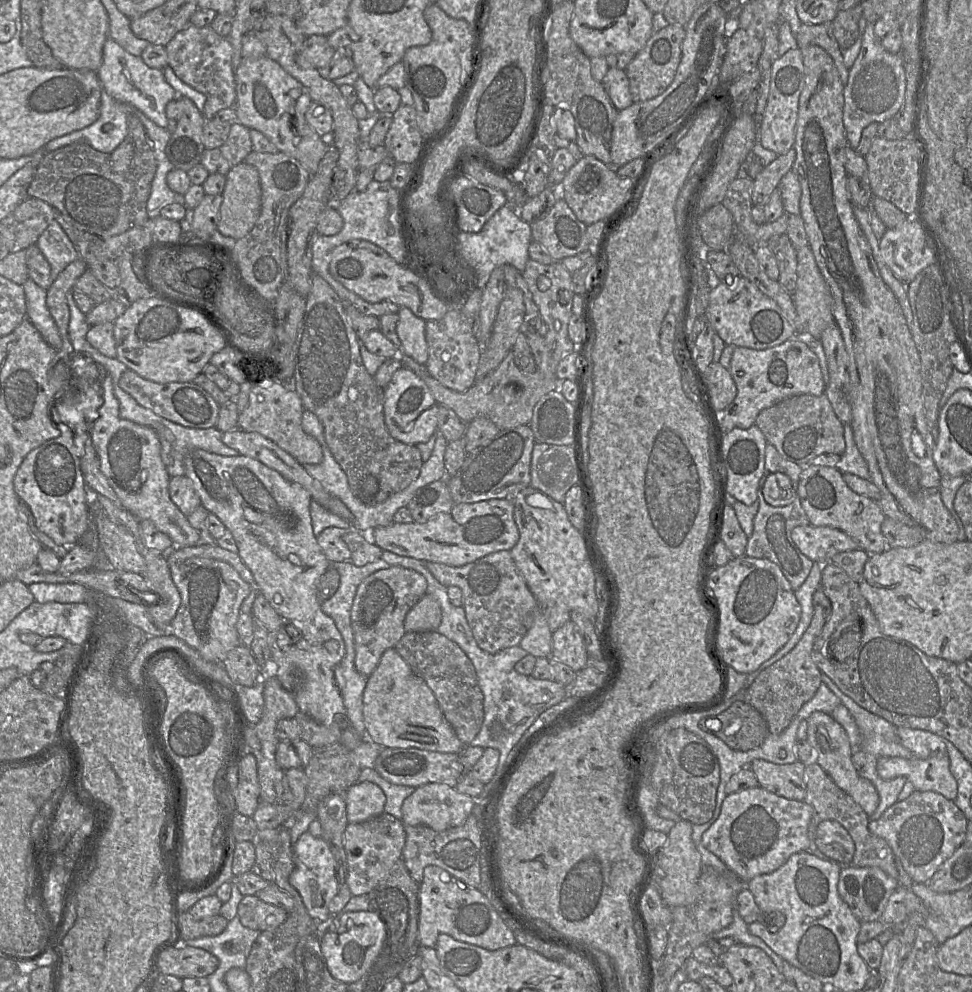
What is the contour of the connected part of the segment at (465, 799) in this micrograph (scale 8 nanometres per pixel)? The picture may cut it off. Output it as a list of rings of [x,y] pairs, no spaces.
[[[426,783],[415,788],[402,804],[404,825],[425,825],[445,831],[461,825],[472,813],[476,800],[442,783]]]

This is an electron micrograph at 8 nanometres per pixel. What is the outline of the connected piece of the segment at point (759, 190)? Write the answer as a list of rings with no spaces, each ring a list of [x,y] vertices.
[[[791,148],[764,167],[753,180],[751,199],[754,205],[765,205],[769,201],[773,191],[778,188],[782,177],[791,171],[795,159],[796,151]]]

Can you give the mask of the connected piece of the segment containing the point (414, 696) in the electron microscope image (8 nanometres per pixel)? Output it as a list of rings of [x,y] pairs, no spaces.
[[[394,648],[387,649],[375,670],[368,676],[363,693],[363,720],[369,740],[389,748],[418,748],[434,752],[461,753],[465,745],[447,722],[436,697],[426,682],[417,676]]]

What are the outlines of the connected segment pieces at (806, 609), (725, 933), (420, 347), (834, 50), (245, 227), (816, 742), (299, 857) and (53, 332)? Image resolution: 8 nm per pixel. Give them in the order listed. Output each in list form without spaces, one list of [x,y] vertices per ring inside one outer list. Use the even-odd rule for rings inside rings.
[[[814,563],[805,582],[795,591],[795,596],[801,606],[801,618],[799,624],[788,642],[771,658],[761,664],[758,668],[760,672],[789,653],[800,641],[812,620],[814,614],[813,595],[816,590],[821,587],[821,578],[820,563]]]
[[[737,898],[735,900],[732,923],[726,928],[723,928],[712,934],[712,938],[715,939],[724,937],[734,938],[739,944],[761,948],[772,959],[779,971],[782,973],[784,959],[776,954],[761,938],[749,932],[748,924],[739,914],[737,907]]]
[[[403,306],[399,307],[398,316],[396,332],[401,341],[401,351],[416,362],[425,364],[428,359],[426,321]]]
[[[831,22],[816,25],[802,23],[795,38],[799,49],[811,45],[823,48],[833,59],[842,83],[847,84],[849,69],[844,64],[842,49],[834,37]]]
[[[241,162],[226,175],[217,230],[239,240],[254,227],[261,211],[261,185],[258,170]]]
[[[821,711],[813,712],[807,718],[807,726],[806,740],[816,751],[816,763],[841,790],[859,804],[868,816],[871,816],[879,804],[879,795],[873,783],[860,776],[858,769],[854,766],[852,762],[854,749],[850,745],[846,731],[831,714]]]
[[[308,831],[304,832],[293,845],[293,862],[290,884],[298,891],[308,914],[316,923],[326,921],[331,916],[329,904],[338,890],[335,860],[328,844],[322,837],[314,837]]]
[[[31,278],[22,285],[26,301],[26,317],[33,323],[43,339],[59,350],[62,339],[47,305],[47,290],[38,286]]]

